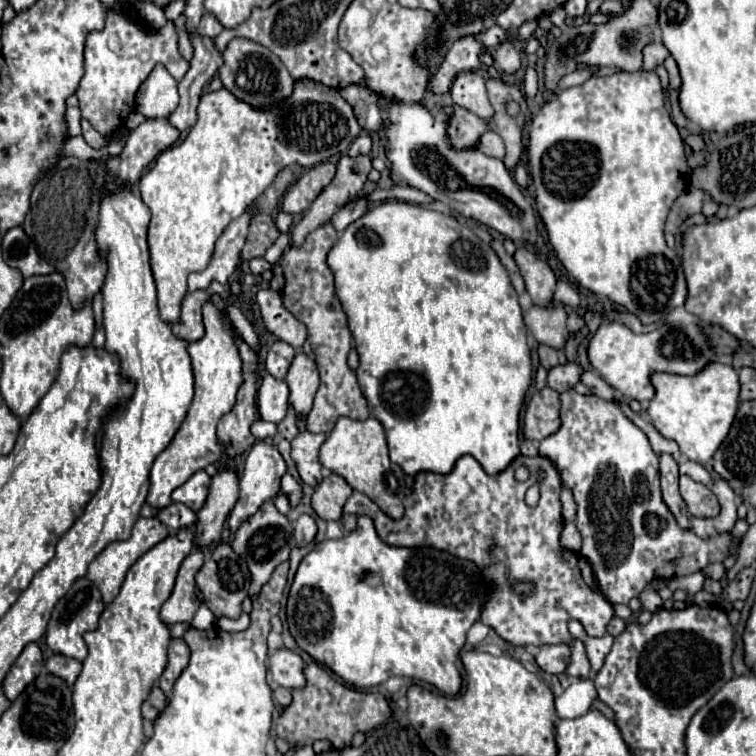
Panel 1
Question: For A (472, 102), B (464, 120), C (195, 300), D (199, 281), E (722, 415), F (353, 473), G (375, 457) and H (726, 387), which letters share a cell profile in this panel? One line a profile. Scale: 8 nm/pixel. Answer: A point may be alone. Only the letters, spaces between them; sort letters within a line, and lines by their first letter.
A
B
C
D
E H
F G

